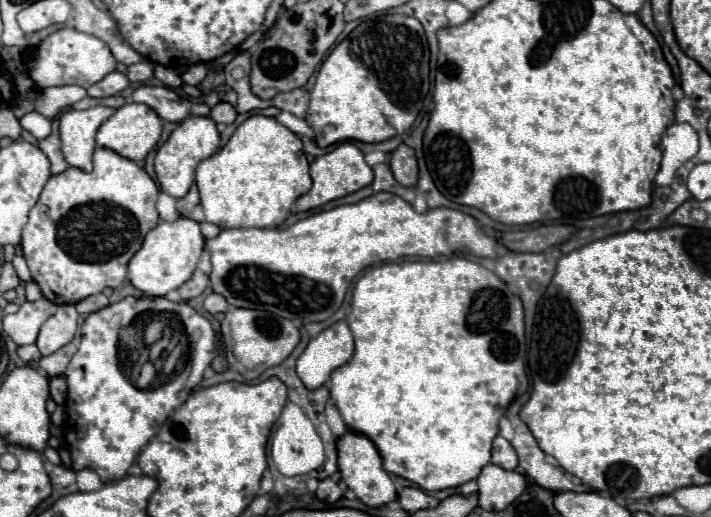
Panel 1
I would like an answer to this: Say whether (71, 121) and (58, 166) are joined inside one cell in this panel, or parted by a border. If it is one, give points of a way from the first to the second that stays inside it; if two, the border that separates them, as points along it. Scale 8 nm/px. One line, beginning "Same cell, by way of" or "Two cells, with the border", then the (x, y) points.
Two cells, with the border (59, 119), (58, 134), (60, 137), (61, 151), (64, 155), (64, 160), (66, 160), (69, 167)

